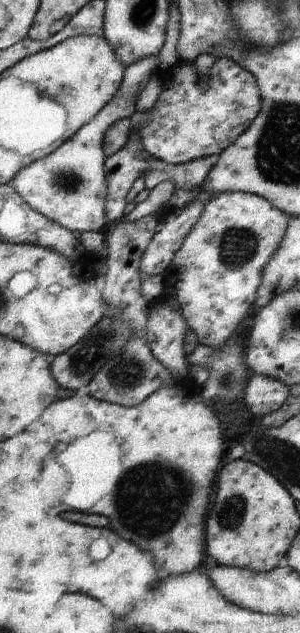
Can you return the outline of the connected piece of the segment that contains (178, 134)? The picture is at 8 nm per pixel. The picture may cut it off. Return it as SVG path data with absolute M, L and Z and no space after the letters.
M216 58L207 73L207 89L203 92L198 91L194 63L180 62L160 72L160 76L163 89L156 103L150 110L135 112L129 118L151 158L179 165L220 155L259 115L261 93L255 76L229 58Z

